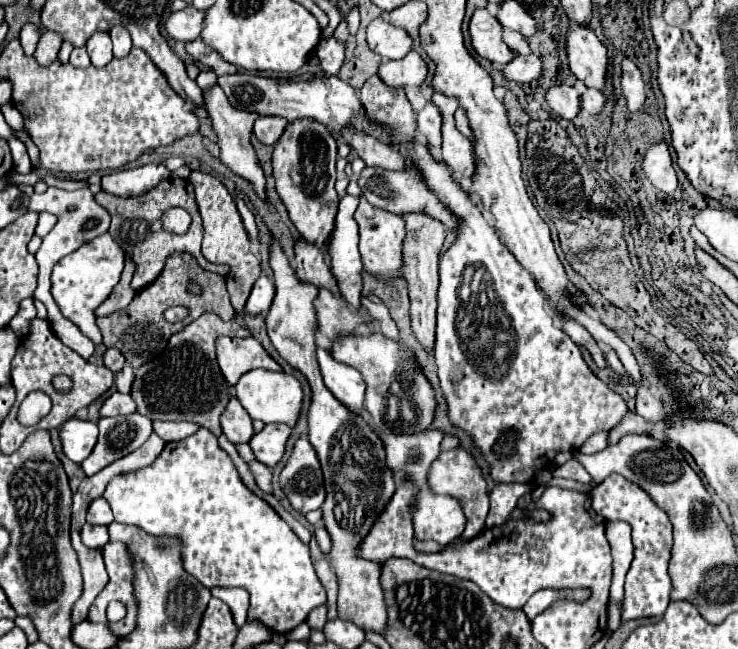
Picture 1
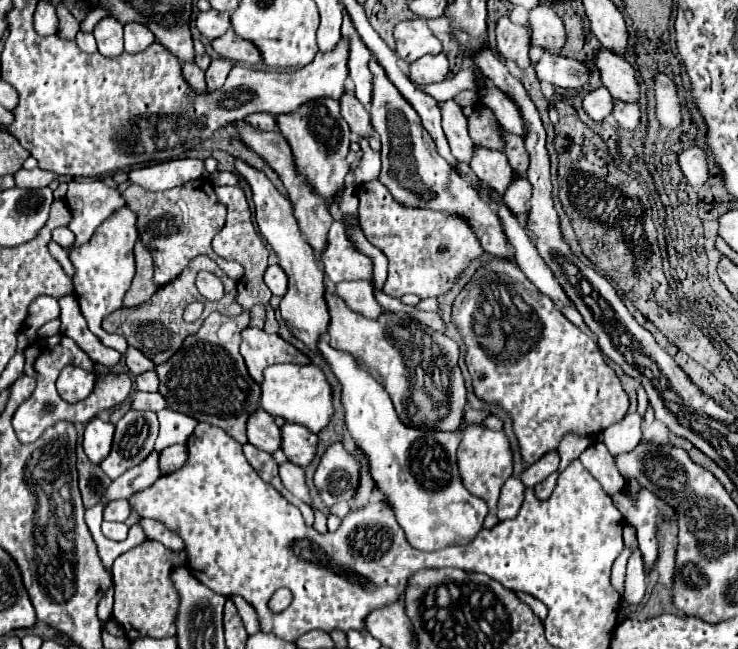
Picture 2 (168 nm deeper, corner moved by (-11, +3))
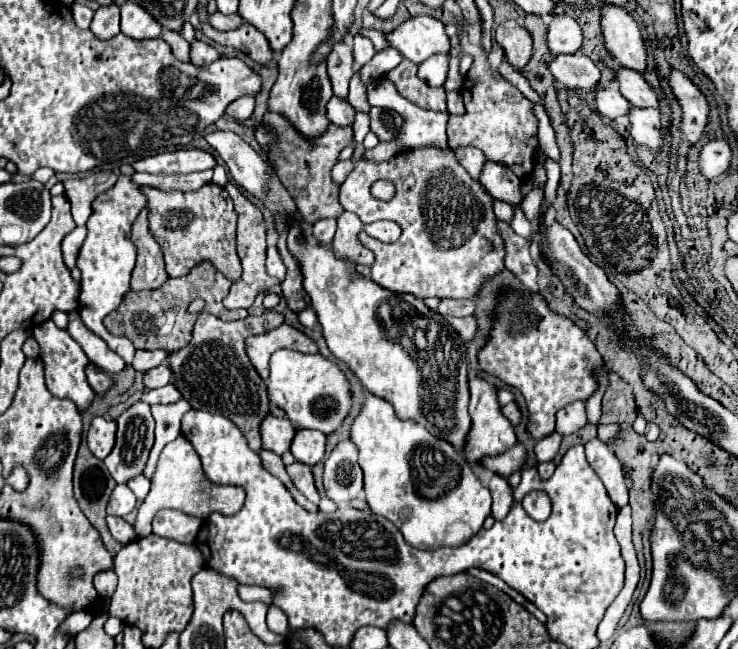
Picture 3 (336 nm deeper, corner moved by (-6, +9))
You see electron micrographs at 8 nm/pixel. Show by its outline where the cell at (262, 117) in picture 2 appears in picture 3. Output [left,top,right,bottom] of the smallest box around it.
[226,97,254,121]

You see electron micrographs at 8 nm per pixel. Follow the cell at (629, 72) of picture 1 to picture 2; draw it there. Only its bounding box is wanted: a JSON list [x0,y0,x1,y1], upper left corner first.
[653,73,681,129]

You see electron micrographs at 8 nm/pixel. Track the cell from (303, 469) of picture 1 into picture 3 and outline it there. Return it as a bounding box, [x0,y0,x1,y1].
[324,439,362,505]

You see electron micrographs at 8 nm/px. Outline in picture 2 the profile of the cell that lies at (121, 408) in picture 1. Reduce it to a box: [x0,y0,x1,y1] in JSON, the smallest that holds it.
[131,391,165,411]

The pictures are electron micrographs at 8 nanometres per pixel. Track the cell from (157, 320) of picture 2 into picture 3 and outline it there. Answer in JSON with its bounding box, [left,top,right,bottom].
[104,263,248,353]

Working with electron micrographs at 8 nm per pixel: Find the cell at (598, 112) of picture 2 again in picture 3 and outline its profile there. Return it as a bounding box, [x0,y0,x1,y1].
[596,87,630,119]

